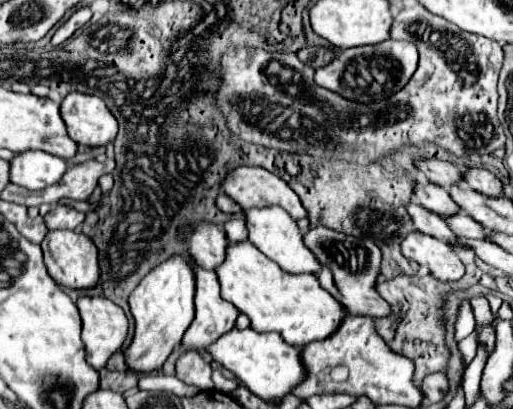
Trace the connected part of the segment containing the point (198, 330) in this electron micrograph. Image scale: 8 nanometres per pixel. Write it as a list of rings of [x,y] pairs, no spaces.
[[[196,267],[196,317],[184,333],[184,349],[206,349],[224,333],[236,327],[240,311],[220,297],[220,283],[214,271]]]

